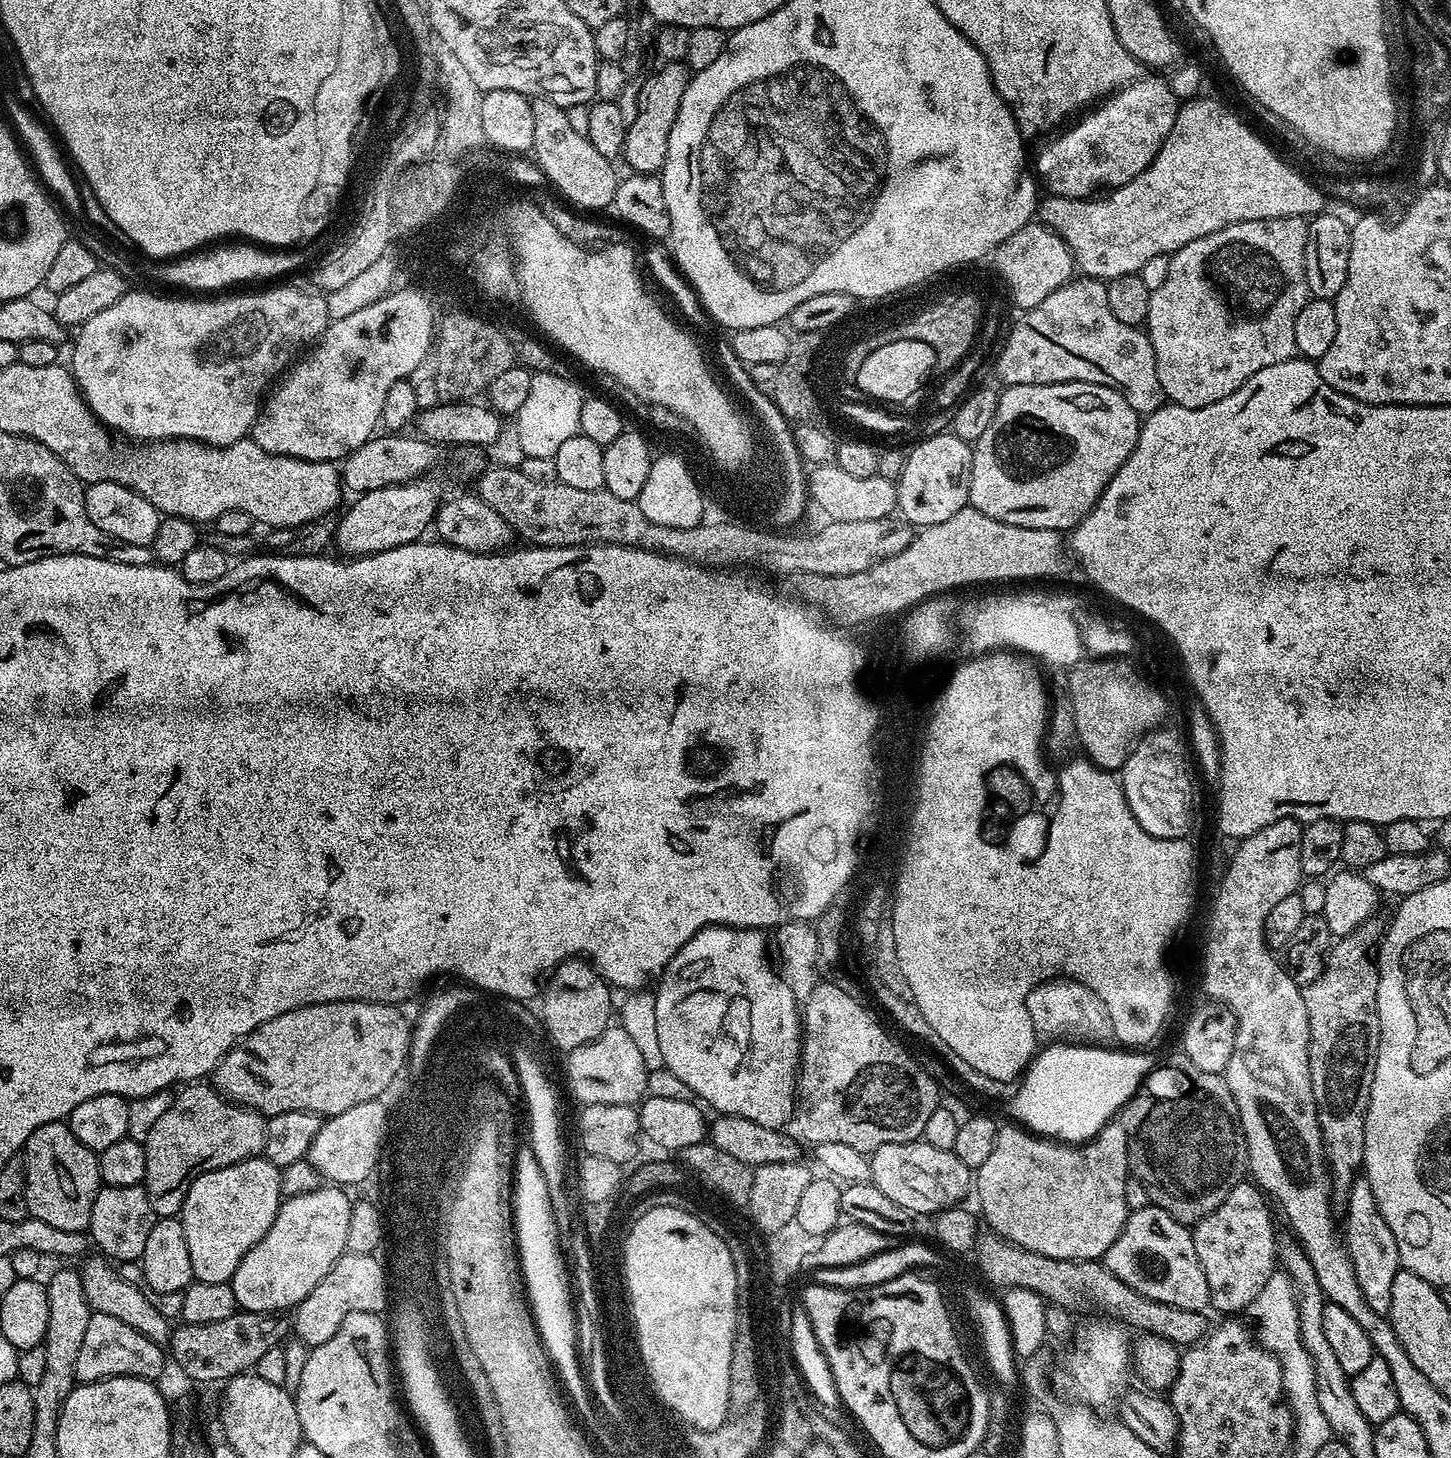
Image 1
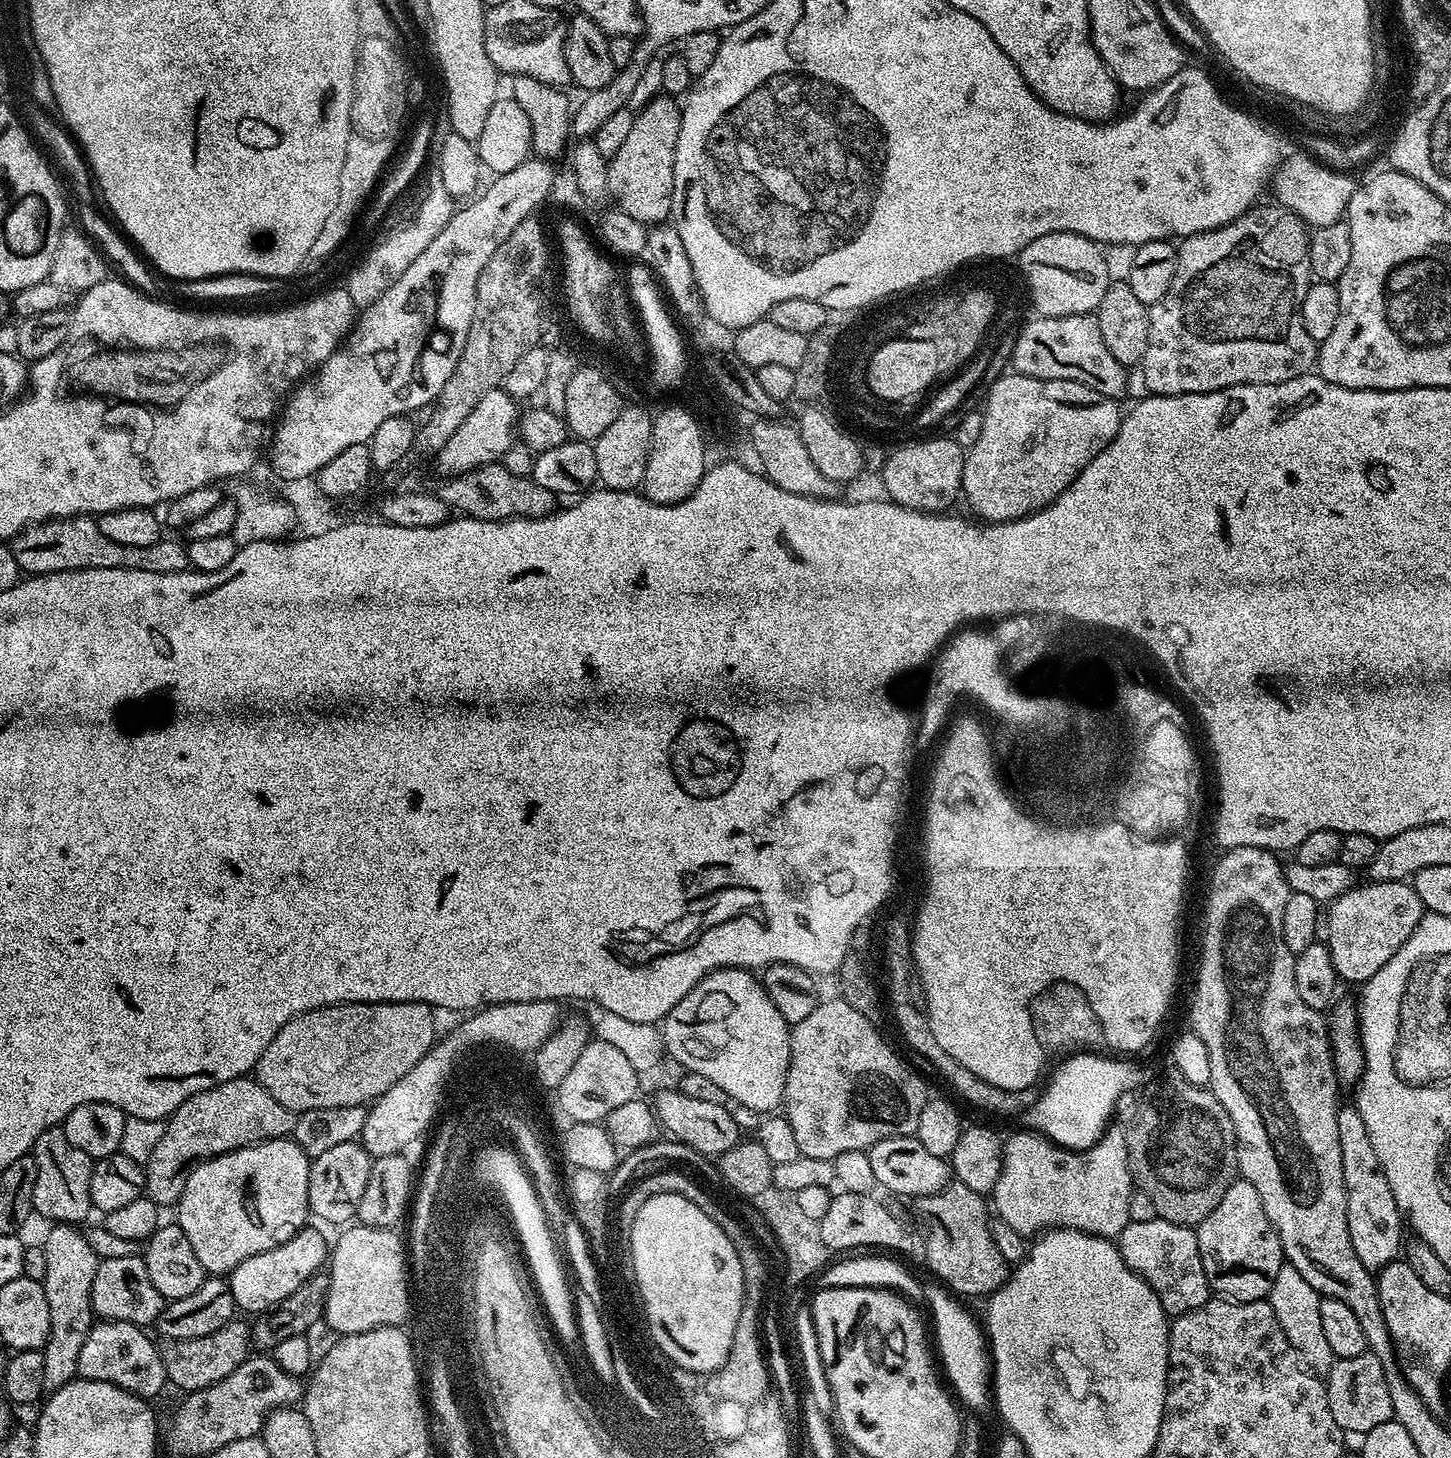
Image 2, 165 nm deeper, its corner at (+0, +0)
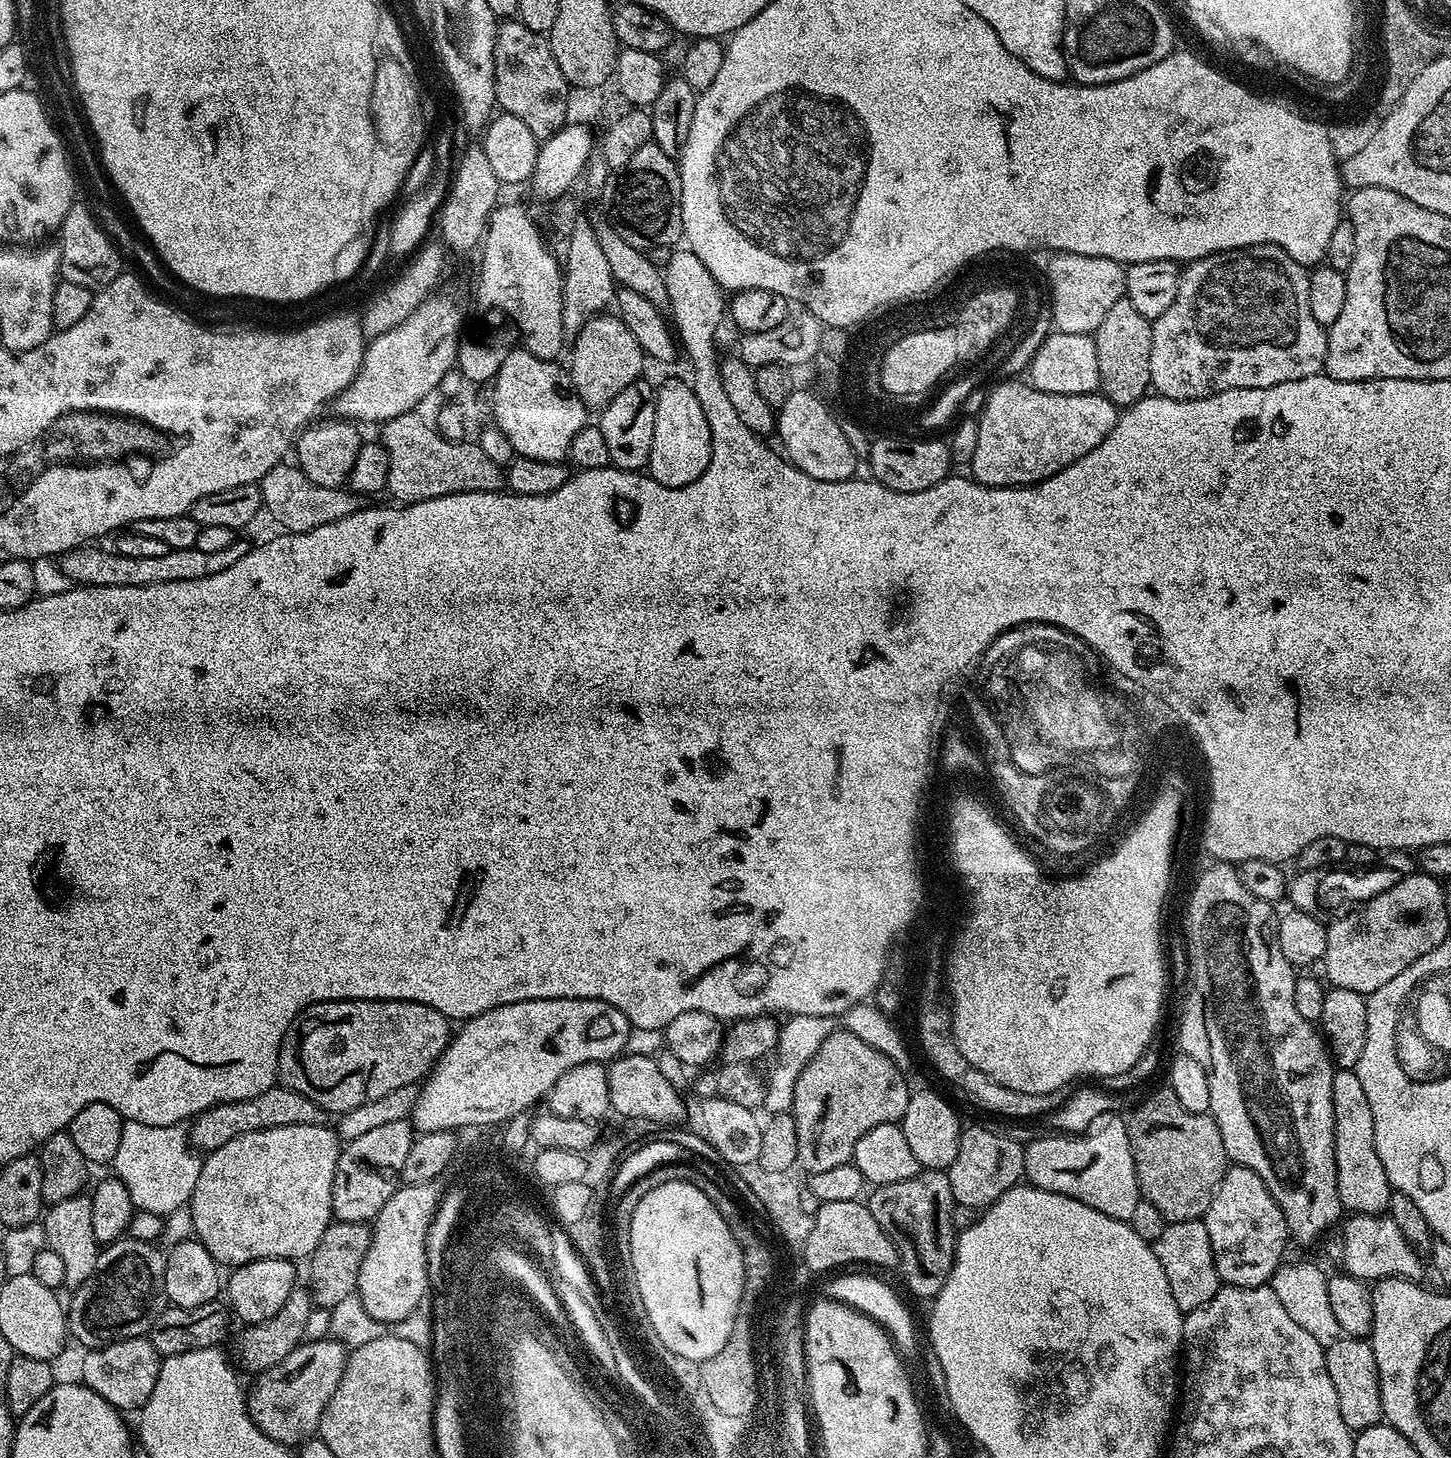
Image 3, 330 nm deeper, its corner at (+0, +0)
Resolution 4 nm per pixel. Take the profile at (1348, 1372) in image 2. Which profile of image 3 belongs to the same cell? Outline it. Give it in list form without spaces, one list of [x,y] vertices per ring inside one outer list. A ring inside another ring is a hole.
[[[1341,1335],[1340,1339],[1327,1345],[1324,1350],[1326,1358],[1325,1373],[1334,1382],[1338,1394],[1338,1410],[1342,1410],[1342,1422],[1352,1429],[1353,1433],[1366,1430],[1384,1420],[1382,1394],[1378,1378],[1378,1362],[1374,1350],[1367,1339],[1359,1336]]]

